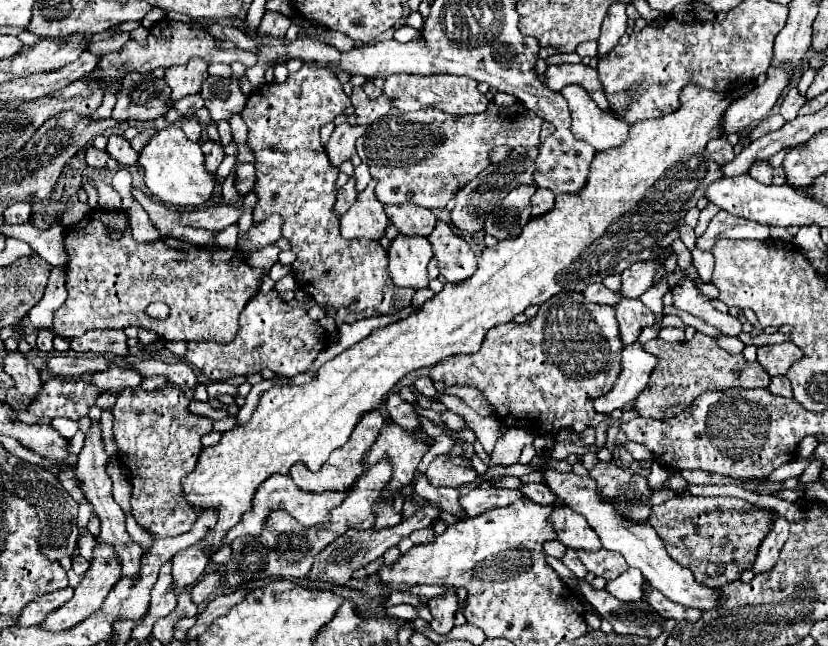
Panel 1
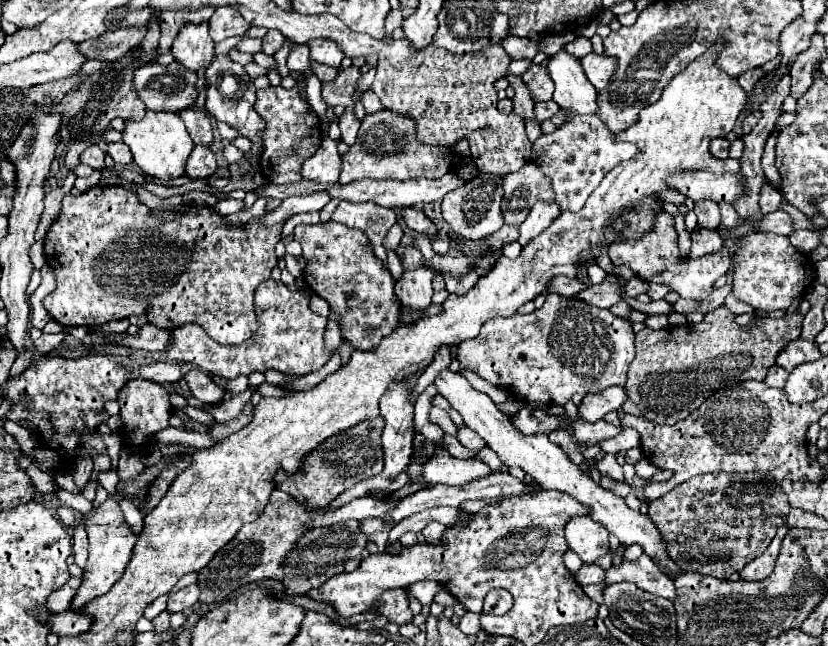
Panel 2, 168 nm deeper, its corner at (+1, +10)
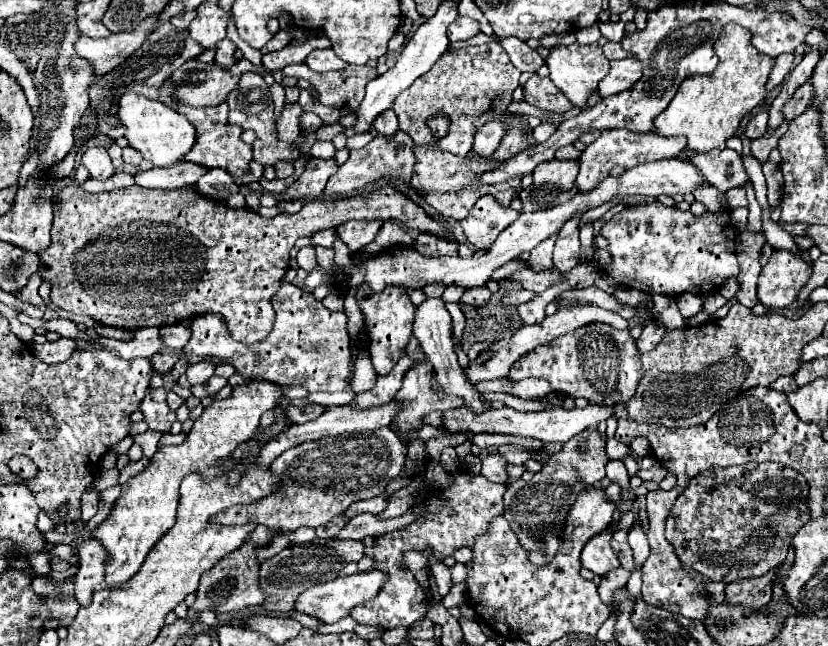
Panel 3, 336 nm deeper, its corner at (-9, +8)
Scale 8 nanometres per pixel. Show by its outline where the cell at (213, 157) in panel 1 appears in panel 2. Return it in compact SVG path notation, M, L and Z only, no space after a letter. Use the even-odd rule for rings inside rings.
M194 147L188 163L186 163L186 175L188 177L210 177L216 171L216 157L210 147Z

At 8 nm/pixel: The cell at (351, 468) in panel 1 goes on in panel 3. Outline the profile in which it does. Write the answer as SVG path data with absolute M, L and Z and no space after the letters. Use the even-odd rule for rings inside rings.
M382 427L376 431L364 431L364 433L342 433L336 437L326 437L320 441L310 441L296 445L288 451L284 451L272 465L270 471L278 477L278 489L266 495L264 499L248 505L234 505L230 509L224 509L216 515L212 515L210 523L218 525L244 525L244 523L256 523L268 527L272 533L292 533L298 527L320 527L326 525L334 515L344 513L352 503L360 499L372 499L376 495L382 495L386 485L396 479L396 475L402 471L406 461L408 445L396 437L396 433L390 427Z

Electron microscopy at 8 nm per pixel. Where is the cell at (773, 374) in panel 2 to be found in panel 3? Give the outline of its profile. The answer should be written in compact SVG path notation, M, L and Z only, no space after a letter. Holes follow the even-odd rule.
M780 377L774 385L771 385L770 388L776 389L776 391L780 391L780 393L790 393L792 389L796 389L798 385L796 385L796 381L794 381L794 377Z

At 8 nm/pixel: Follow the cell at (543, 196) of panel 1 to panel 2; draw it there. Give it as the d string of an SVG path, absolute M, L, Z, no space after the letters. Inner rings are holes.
M534 203L530 215L520 225L520 245L526 245L532 237L542 233L556 217L560 215L560 207L556 203Z

